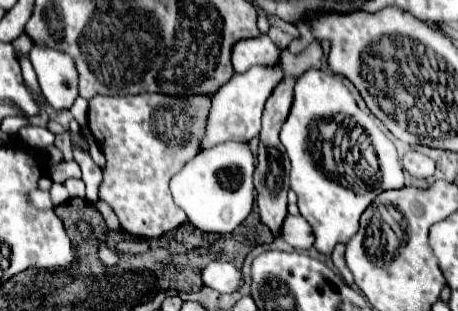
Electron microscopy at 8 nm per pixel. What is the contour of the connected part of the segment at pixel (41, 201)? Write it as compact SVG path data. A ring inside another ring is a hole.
M34 190L34 192L30 194L30 202L32 202L36 208L40 208L40 210L48 210L48 208L52 208L50 194L44 192L44 190Z

